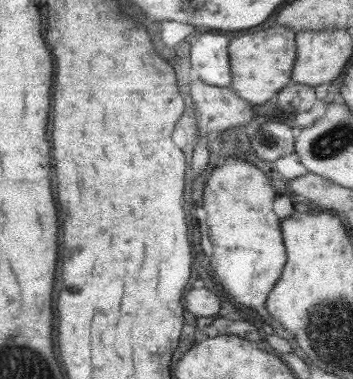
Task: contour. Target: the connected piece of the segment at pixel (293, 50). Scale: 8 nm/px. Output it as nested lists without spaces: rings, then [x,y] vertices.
[[[272,27],[258,33],[244,33],[229,43],[231,84],[238,97],[252,106],[262,105],[292,83],[291,75],[297,56],[296,32],[289,27]]]

